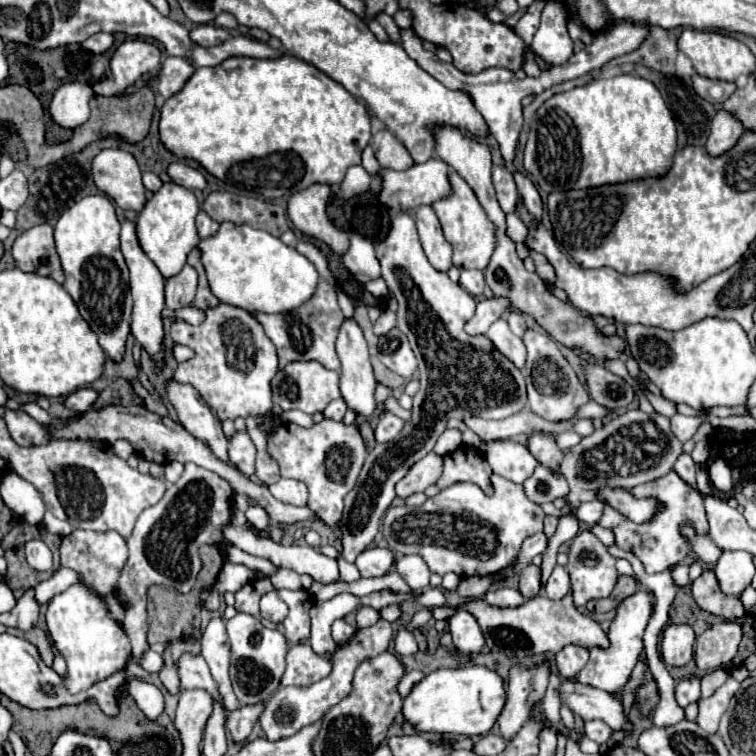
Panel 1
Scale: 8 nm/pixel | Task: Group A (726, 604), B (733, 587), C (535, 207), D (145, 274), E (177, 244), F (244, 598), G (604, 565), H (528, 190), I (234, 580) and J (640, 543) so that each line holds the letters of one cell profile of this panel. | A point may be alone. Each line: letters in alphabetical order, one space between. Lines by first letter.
A
B
C H
D
E
F
G
I
J

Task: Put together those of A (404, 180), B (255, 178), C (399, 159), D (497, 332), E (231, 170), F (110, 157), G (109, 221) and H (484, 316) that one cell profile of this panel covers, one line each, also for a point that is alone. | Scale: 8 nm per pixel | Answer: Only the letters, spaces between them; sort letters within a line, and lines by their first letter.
A
B E
C
D
F
G
H

